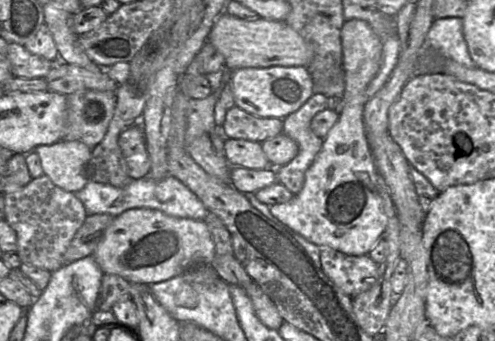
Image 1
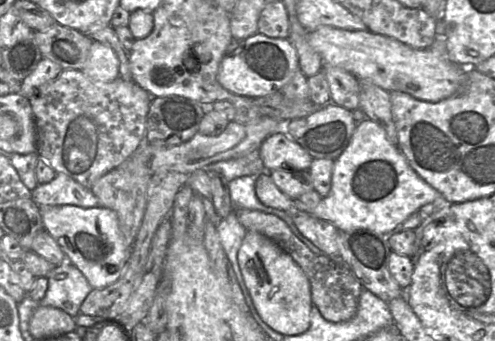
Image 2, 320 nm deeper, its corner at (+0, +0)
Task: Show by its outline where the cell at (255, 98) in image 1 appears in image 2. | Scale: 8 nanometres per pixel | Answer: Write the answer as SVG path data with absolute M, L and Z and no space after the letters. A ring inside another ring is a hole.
M256 33L229 45L220 62L217 78L224 89L234 94L258 98L280 91L297 69L298 55L289 39L270 38Z

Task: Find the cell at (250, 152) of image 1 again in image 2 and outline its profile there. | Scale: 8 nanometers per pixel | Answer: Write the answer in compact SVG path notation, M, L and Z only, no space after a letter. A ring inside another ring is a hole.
M283 132L269 135L259 147L264 169L271 172L280 168L308 171L313 157Z

